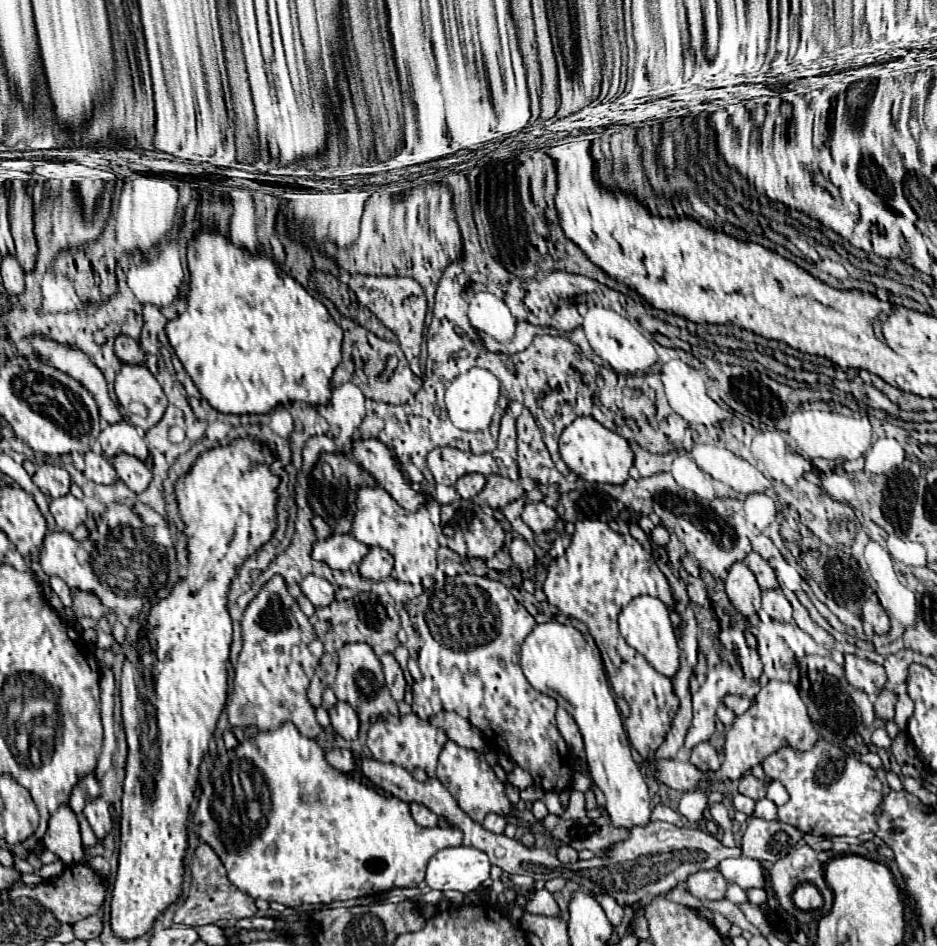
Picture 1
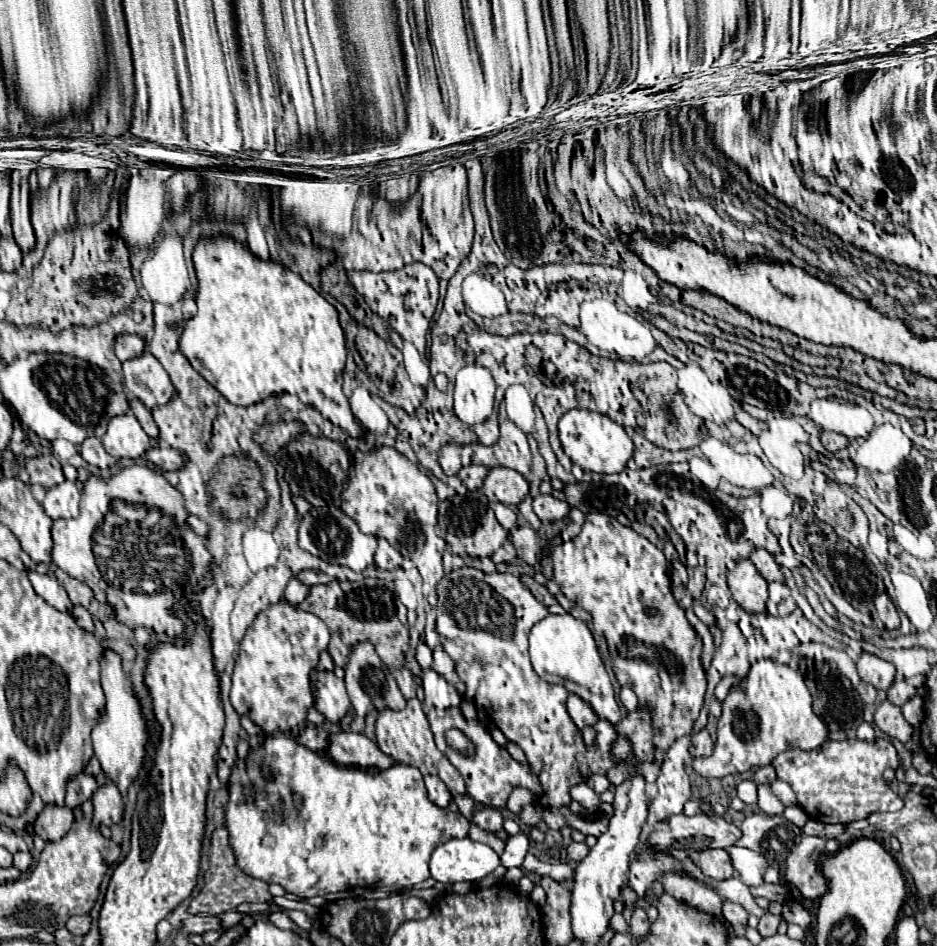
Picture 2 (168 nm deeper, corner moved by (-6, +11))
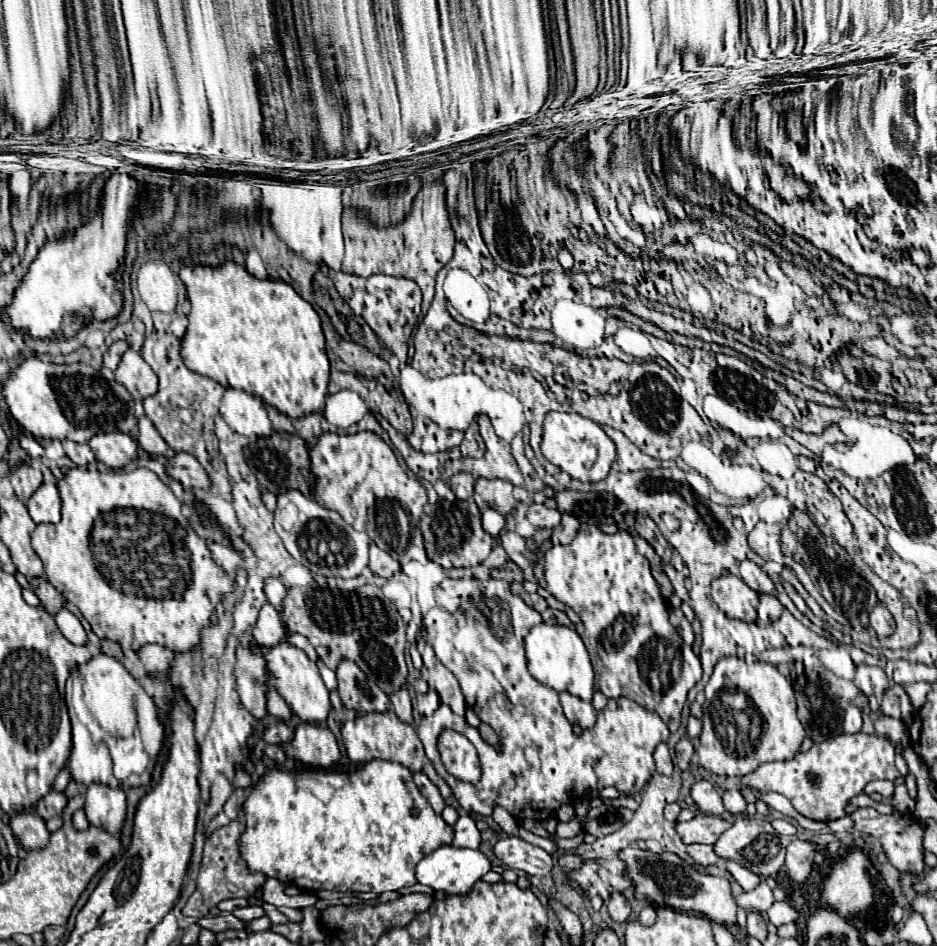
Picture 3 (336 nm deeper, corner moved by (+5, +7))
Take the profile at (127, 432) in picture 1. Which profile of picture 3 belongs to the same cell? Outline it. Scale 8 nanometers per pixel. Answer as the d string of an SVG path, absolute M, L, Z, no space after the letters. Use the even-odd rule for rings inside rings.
M113 431L113 433L97 433L89 441L95 457L111 469L125 467L129 461L137 459L137 441L129 433Z

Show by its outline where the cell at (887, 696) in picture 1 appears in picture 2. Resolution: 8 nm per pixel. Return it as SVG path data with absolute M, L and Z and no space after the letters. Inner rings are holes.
M896 679L894 683L892 683L892 687L888 689L888 701L890 703L894 703L894 705L898 705L898 707L902 707L906 701L910 701L912 697L916 697L916 687L912 687L912 685L908 685L904 679Z

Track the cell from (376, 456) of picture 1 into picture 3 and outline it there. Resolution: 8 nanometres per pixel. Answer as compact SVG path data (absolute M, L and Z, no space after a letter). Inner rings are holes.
M225 261L217 267L183 267L179 277L185 283L187 297L191 301L189 327L181 339L181 359L191 371L211 377L223 387L229 385L261 397L267 405L277 407L289 417L303 417L307 413L323 411L329 383L329 359L321 319L289 283L257 279L235 261Z

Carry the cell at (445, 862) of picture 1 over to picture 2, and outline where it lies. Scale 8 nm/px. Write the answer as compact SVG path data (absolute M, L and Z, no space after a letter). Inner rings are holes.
M464 837L450 839L434 849L430 873L432 879L440 883L476 881L492 873L498 865L500 857L492 851L492 847Z

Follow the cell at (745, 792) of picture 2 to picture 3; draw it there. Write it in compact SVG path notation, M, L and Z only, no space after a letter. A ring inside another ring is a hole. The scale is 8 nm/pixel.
M727 789L727 791L723 791L723 805L725 805L725 809L727 809L729 813L733 813L733 815L741 815L741 813L745 813L745 809L747 809L747 801L743 799L741 791L737 791L737 789Z

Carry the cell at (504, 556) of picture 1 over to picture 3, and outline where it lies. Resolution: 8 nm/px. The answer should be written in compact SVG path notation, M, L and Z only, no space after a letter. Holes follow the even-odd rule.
M499 545L499 547L495 547L495 549L491 551L491 555L483 561L483 565L489 567L489 569L495 569L495 567L505 565L505 561L507 561L507 553L505 553L505 549L501 549L501 545Z

